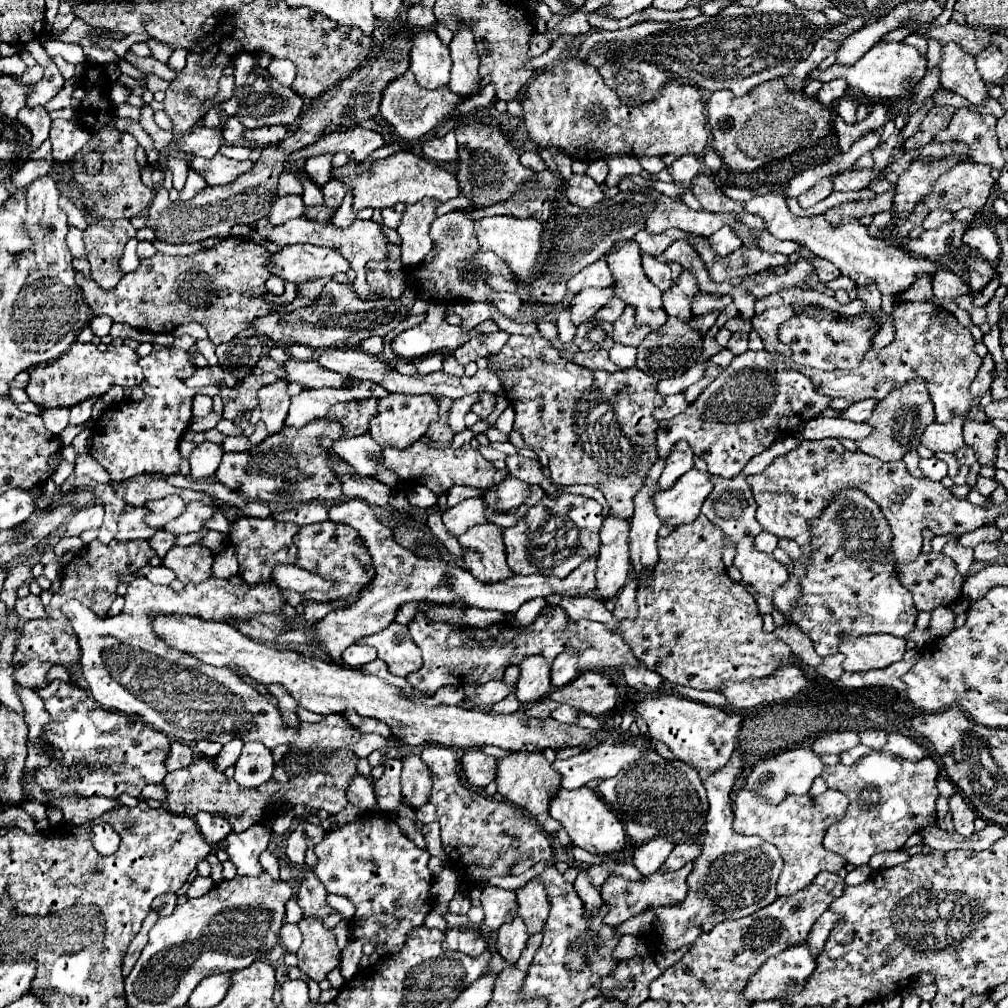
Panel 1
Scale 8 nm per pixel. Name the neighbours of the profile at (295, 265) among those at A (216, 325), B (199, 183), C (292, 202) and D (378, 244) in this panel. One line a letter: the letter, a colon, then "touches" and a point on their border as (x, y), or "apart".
A: touches (267, 264)
B: apart
C: apart
D: touches (323, 246)

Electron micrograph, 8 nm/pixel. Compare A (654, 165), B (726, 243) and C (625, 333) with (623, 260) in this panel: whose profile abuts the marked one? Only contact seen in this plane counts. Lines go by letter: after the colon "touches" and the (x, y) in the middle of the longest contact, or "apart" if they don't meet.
A: apart
B: apart
C: touches (635, 318)

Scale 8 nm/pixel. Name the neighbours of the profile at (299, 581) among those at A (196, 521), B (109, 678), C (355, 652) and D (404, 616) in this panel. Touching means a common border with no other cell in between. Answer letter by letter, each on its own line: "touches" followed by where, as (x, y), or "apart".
A: apart
B: touches (276, 584)
C: apart
D: apart

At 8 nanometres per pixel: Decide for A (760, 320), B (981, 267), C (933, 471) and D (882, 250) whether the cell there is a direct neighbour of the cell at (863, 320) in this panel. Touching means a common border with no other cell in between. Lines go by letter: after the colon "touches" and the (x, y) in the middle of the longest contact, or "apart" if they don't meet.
A: touches (782, 341)
B: apart
C: apart
D: touches (874, 285)

